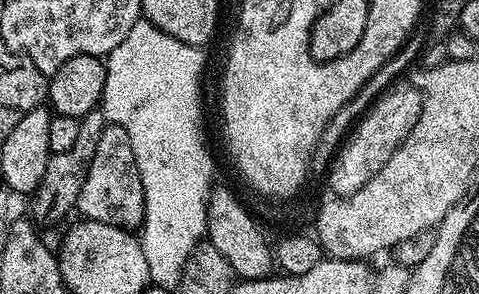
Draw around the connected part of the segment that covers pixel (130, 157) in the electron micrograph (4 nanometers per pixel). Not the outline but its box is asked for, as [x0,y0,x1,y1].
[79,123,146,221]

